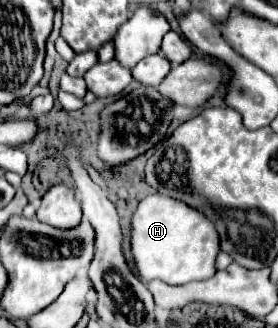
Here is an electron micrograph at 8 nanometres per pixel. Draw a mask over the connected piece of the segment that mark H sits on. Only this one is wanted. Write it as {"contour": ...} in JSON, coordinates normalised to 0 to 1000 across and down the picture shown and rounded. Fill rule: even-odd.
{"contour":[[[572,588],[500,613],[471,662],[471,771],[514,863],[550,851],[579,851],[601,869],[737,857],[773,838],[781,765],[788,716],[773,686],[709,637]]]}

